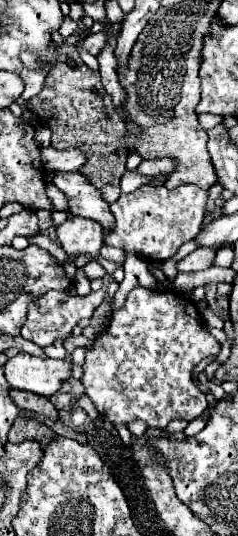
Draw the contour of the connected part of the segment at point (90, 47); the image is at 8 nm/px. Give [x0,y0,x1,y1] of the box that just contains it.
[80,32,108,56]

